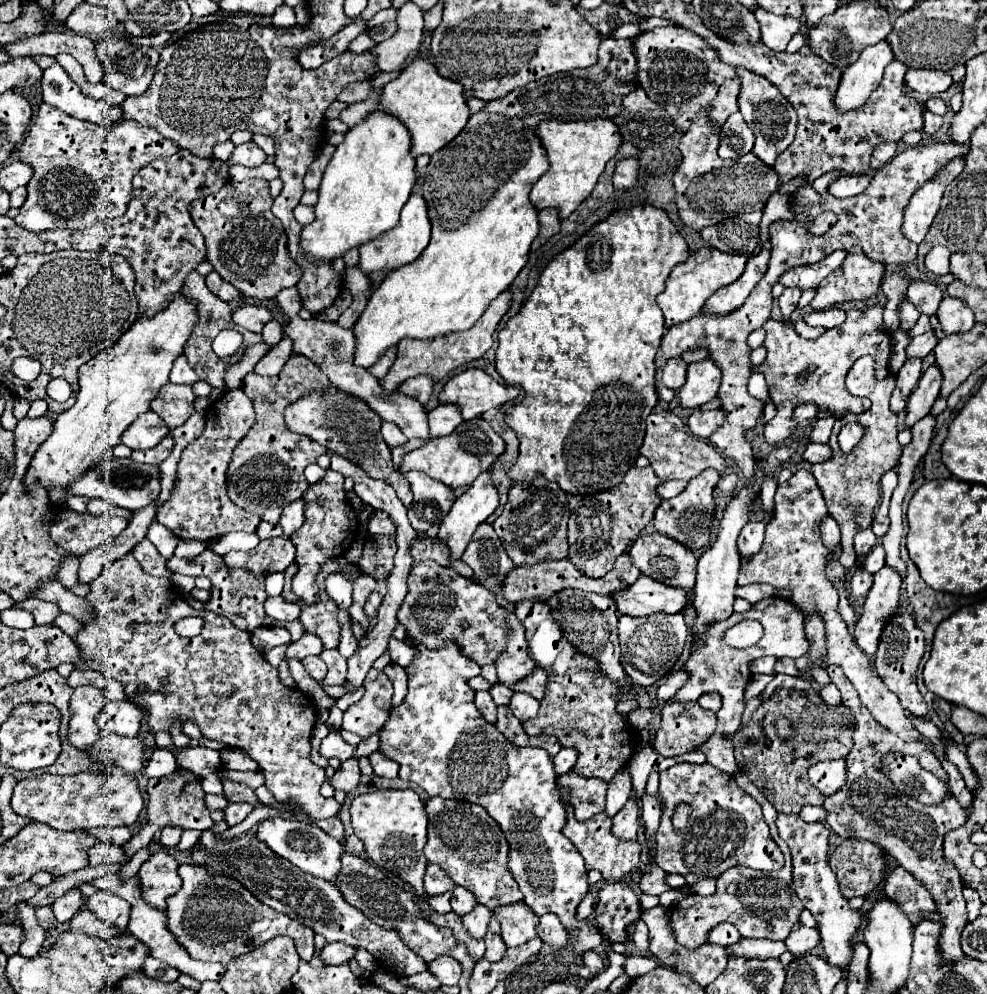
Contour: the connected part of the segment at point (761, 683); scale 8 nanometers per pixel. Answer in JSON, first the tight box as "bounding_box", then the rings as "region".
{"bounding_box":[744,675,773,701],"region":[[[753,675],[744,692],[745,700],[749,701],[753,699],[753,697],[761,695],[761,691],[767,687],[767,683],[769,683],[771,679],[773,679],[773,675]]]}

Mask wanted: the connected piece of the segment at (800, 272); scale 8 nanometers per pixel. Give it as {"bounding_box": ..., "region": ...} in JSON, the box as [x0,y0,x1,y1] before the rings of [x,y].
{"bounding_box":[781,251,845,291],"region":[[[835,251],[831,253],[829,257],[821,259],[821,263],[815,263],[815,265],[803,265],[803,267],[793,267],[793,269],[787,269],[783,275],[781,275],[781,283],[785,287],[797,287],[801,291],[805,289],[815,289],[829,273],[833,273],[845,259],[845,251]]]}

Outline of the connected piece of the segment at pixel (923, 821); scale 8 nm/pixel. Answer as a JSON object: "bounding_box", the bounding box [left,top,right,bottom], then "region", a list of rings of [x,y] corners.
{"bounding_box":[823,667,971,961],"region":[[[827,667],[827,673],[831,681],[839,687],[843,703],[855,711],[855,733],[853,733],[853,749],[845,759],[847,785],[841,791],[837,791],[837,795],[825,797],[825,805],[823,805],[827,809],[825,821],[843,839],[857,837],[857,839],[867,839],[867,841],[877,843],[879,847],[883,847],[883,851],[893,855],[901,867],[913,873],[913,877],[919,879],[931,891],[937,903],[937,911],[945,917],[943,931],[941,931],[941,955],[945,961],[957,961],[961,959],[961,953],[963,953],[959,945],[959,937],[961,937],[963,927],[967,925],[967,909],[965,909],[965,899],[961,895],[961,889],[963,889],[961,877],[955,865],[945,861],[941,845],[943,845],[945,833],[961,827],[967,821],[967,815],[971,813],[971,809],[963,811],[951,793],[949,793],[949,799],[945,799],[945,803],[937,803],[929,807],[925,807],[923,803],[917,803],[909,795],[901,795],[901,791],[893,787],[893,781],[885,773],[881,773],[881,763],[889,751],[917,757],[921,767],[937,775],[945,783],[945,787],[949,787],[947,773],[943,771],[933,751],[929,751],[931,741],[927,741],[921,735],[921,739],[915,739],[913,743],[903,743],[903,739],[897,739],[897,735],[893,735],[891,731],[885,731],[885,727],[881,727],[869,715],[869,711],[859,701],[855,687],[851,685],[851,681],[843,675],[839,667]]]}

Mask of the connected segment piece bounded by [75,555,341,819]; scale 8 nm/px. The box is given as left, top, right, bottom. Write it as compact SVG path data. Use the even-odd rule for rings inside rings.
M133 555L109 563L89 587L91 593L85 599L93 607L93 613L89 623L81 623L81 629L75 635L75 643L83 655L83 661L75 665L75 669L97 669L123 683L127 699L147 711L147 725L153 733L171 733L175 721L181 725L193 721L207 739L217 739L227 747L247 751L251 759L259 763L261 771L265 771L265 787L279 803L295 805L313 819L329 819L339 813L341 805L333 797L327 799L319 793L327 779L325 769L309 759L311 733L317 721L313 703L309 703L309 697L303 691L285 687L279 681L277 669L253 647L247 631L237 629L221 615L195 611L179 591L173 591L169 579L147 575ZM191 615L203 617L205 625L197 637L181 637L175 631L175 623Z

